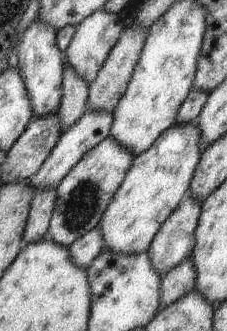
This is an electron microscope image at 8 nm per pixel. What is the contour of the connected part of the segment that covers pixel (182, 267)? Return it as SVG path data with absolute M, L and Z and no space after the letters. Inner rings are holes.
M183 260L161 278L160 308L171 305L185 294L194 290L196 273L193 260Z

